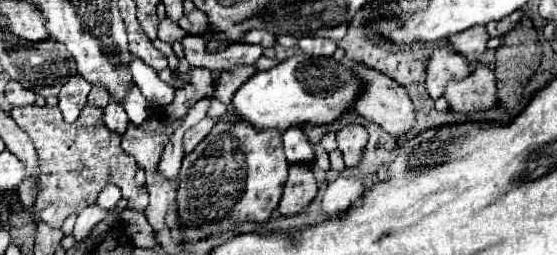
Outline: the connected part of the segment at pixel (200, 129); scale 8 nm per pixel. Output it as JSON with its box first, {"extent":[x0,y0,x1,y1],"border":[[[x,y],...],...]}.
{"extent":[183,117,215,153],"border":[[[205,117],[201,123],[197,123],[195,127],[191,127],[185,133],[185,143],[183,143],[185,145],[185,153],[191,153],[191,149],[195,149],[195,145],[207,137],[207,133],[213,129],[213,125],[215,125],[215,119]]]}

